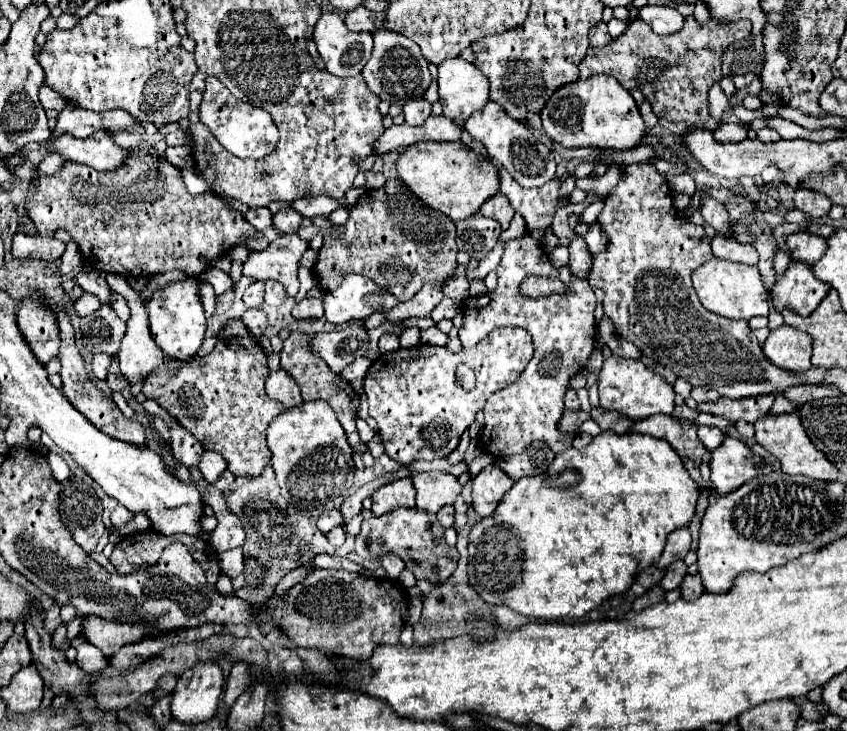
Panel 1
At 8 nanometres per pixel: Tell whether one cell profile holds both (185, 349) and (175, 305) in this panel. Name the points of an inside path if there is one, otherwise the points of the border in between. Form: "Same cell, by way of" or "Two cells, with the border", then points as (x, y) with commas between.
Same cell, by way of (181, 326)

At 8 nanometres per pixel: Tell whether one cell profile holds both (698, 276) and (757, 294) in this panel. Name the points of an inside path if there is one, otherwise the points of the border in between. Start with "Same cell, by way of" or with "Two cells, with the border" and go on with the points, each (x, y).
Same cell, by way of (739, 283)

